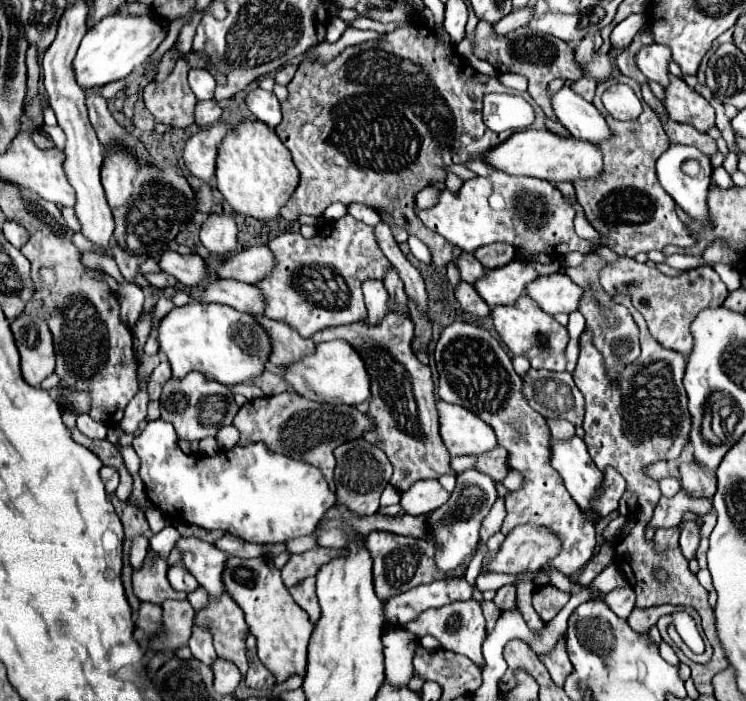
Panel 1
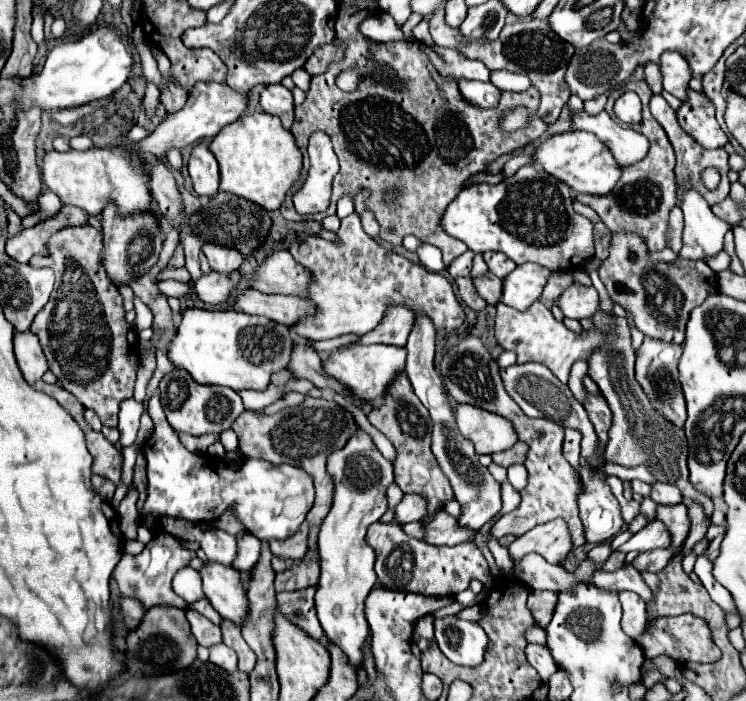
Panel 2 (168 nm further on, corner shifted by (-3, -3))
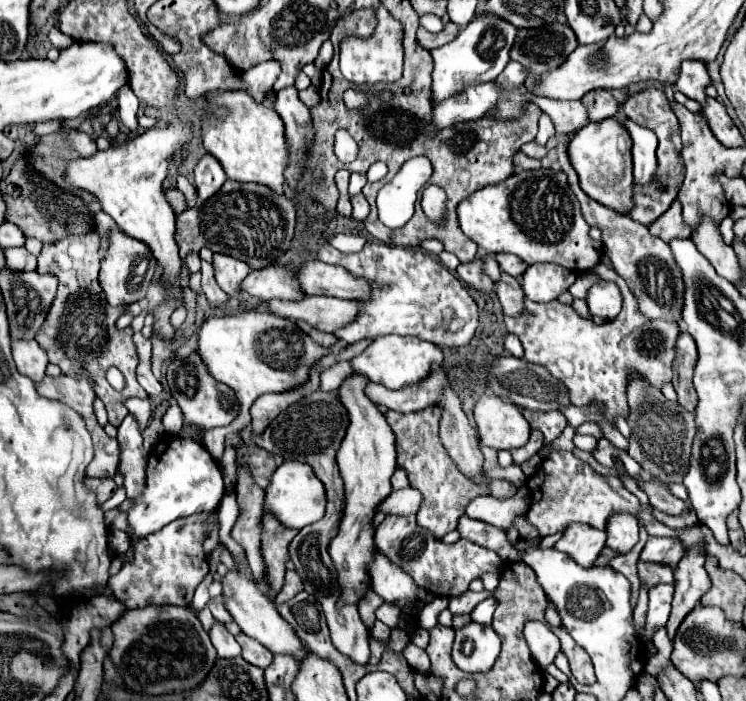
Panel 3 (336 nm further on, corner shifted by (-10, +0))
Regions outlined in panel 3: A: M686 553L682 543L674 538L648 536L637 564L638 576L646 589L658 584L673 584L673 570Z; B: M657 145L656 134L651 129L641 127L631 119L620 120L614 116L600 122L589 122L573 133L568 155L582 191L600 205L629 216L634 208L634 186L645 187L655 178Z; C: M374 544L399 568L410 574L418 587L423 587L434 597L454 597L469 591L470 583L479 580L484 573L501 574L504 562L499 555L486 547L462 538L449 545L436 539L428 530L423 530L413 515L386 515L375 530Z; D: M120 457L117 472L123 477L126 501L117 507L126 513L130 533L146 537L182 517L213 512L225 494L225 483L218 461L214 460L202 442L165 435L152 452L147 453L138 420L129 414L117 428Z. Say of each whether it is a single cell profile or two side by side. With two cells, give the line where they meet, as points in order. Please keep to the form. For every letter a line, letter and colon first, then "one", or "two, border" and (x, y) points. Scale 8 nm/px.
A: two, border (640, 560), (668, 564), (673, 569)
B: two, border (621, 120), (632, 141), (630, 151), (633, 182), (635, 184)
C: one
D: two, border (148, 453), (146, 457), (145, 484), (137, 497), (128, 499)

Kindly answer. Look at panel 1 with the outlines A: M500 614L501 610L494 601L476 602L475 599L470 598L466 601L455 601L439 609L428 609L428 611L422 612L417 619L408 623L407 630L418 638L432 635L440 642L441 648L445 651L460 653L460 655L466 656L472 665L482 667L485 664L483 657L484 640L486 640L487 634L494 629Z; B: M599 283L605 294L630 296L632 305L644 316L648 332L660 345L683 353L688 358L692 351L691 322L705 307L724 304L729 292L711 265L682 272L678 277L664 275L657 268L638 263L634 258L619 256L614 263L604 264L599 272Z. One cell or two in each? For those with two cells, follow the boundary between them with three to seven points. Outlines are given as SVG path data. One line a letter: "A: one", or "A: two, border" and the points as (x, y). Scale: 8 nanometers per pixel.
A: two, border (480, 602), (479, 606), (485, 620), (485, 631), (487, 633)
B: one

